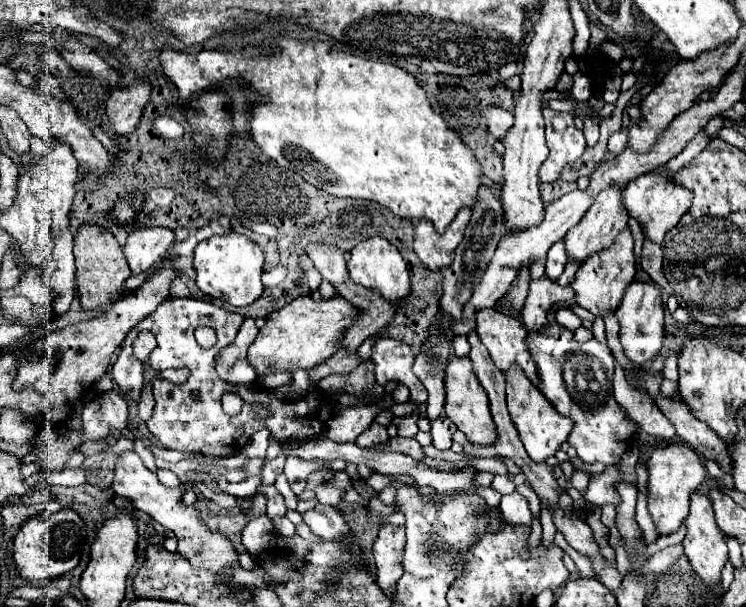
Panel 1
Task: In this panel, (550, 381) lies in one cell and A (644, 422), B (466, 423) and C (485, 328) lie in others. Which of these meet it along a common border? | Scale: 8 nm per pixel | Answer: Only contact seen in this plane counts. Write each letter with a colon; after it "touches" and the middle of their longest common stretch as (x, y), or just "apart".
A: touches (617, 400)
B: apart
C: touches (531, 356)

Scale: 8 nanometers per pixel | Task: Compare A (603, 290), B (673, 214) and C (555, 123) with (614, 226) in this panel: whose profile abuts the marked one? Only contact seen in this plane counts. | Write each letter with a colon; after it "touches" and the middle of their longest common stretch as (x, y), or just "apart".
A: touches (600, 251)
B: touches (623, 204)
C: apart

